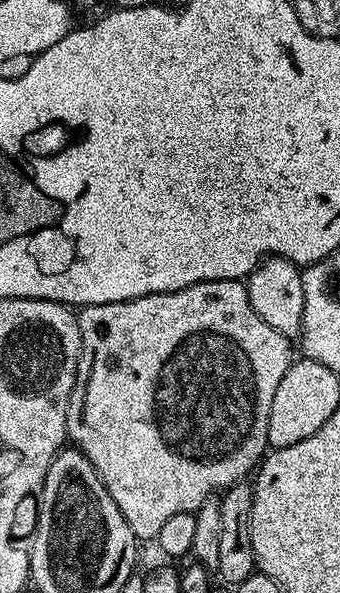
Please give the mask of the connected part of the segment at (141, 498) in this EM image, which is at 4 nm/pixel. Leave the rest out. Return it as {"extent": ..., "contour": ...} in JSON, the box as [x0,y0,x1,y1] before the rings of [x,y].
{"extent":[66,281,292,542],"contour":[[[201,281],[171,293],[153,293],[127,301],[88,305],[77,314],[77,318],[82,336],[82,354],[66,412],[66,436],[69,444],[80,450],[88,463],[92,463],[108,495],[112,495],[112,503],[120,507],[120,515],[124,515],[139,542],[153,542],[160,535],[160,527],[164,527],[172,515],[194,513],[219,491],[239,484],[255,472],[268,449],[268,411],[272,411],[272,395],[276,395],[276,387],[280,387],[280,379],[284,379],[284,371],[288,371],[292,360],[291,338],[280,331],[272,331],[272,327],[268,327],[268,323],[252,311],[252,303],[242,281]]]}

